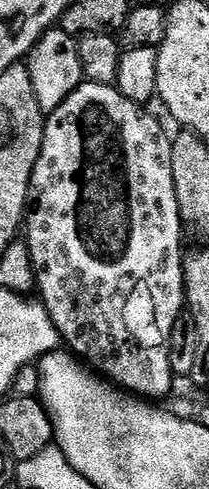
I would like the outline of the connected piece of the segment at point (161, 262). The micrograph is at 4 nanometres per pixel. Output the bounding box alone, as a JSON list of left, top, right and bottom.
[26,80,186,400]

